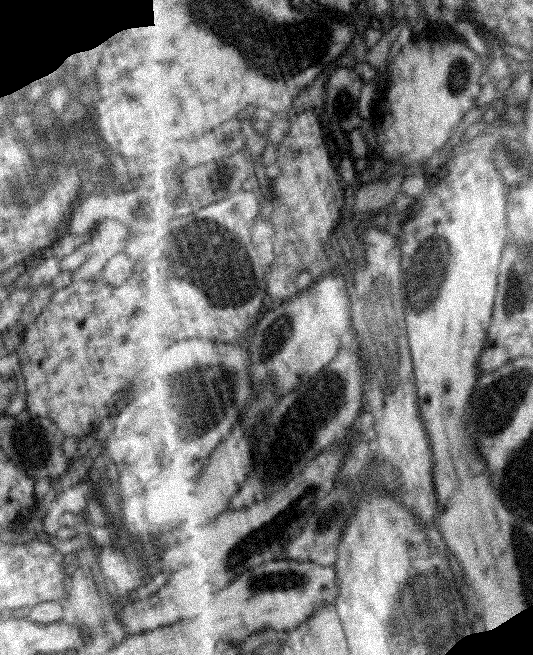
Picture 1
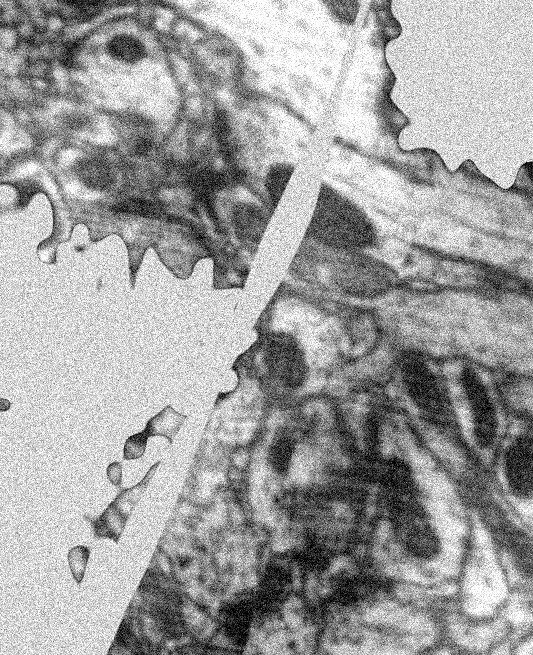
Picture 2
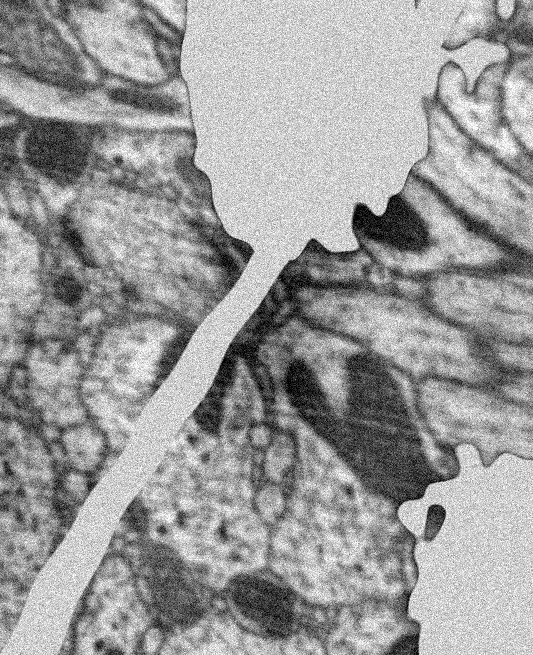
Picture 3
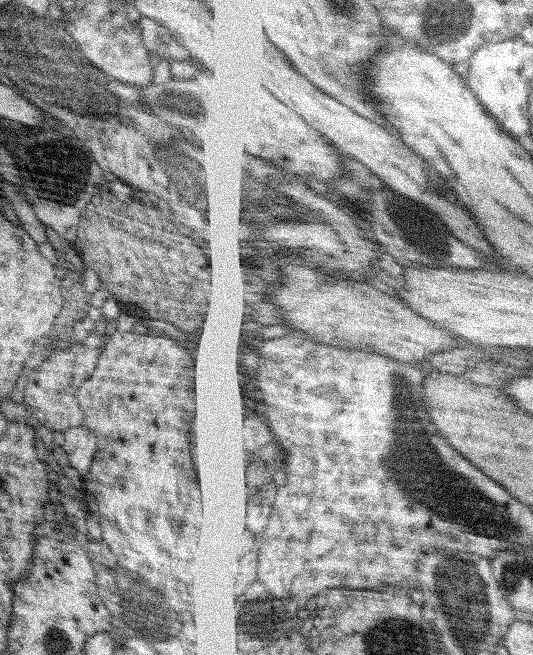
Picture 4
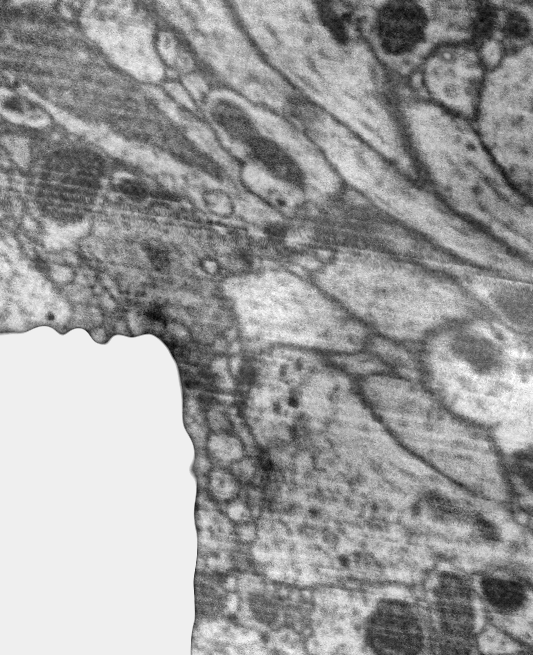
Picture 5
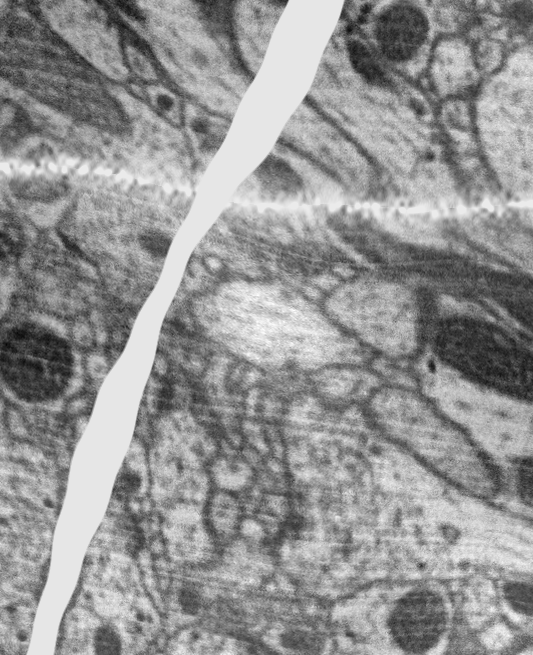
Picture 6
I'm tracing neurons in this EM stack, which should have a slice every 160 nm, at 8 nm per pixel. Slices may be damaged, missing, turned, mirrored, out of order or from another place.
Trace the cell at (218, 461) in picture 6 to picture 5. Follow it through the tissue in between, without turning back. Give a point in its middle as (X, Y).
(225, 447)

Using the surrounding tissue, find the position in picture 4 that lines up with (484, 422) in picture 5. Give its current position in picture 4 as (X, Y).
(517, 420)

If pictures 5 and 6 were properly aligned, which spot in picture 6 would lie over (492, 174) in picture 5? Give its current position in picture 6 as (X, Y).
(494, 171)

